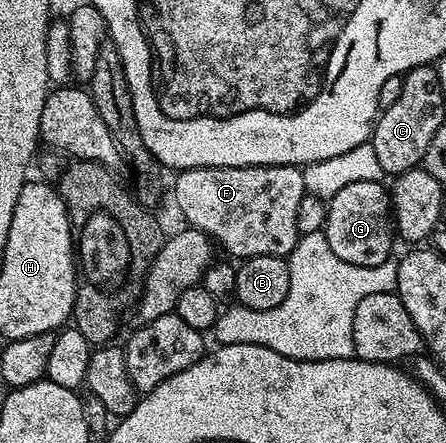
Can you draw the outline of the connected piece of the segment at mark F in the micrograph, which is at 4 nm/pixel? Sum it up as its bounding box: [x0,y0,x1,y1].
[173,165,307,261]

